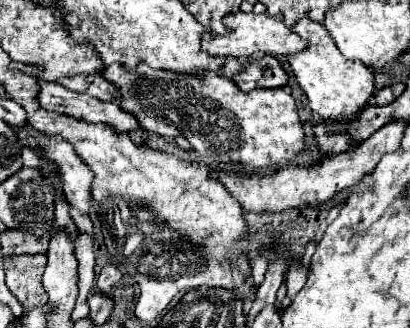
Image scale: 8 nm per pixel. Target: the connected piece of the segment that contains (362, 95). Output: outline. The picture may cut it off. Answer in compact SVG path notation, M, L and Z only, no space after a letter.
M304 17L290 27L294 33L298 33L302 39L308 41L308 47L304 51L298 51L294 55L286 55L292 73L296 75L298 85L308 97L308 105L314 113L318 113L322 119L332 121L348 121L354 119L356 113L368 105L368 99L374 93L374 75L362 61L350 61L346 59L336 43L330 39L330 33L320 23Z

